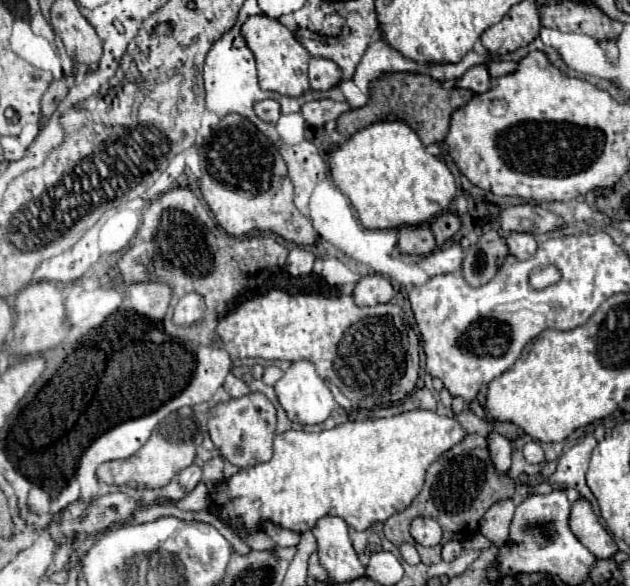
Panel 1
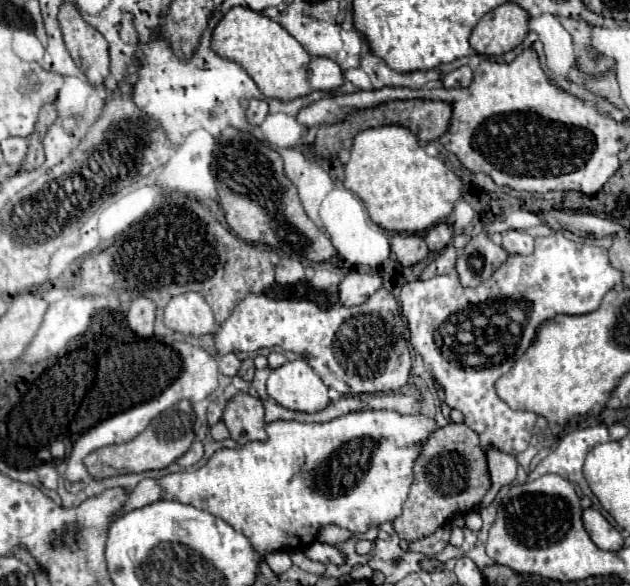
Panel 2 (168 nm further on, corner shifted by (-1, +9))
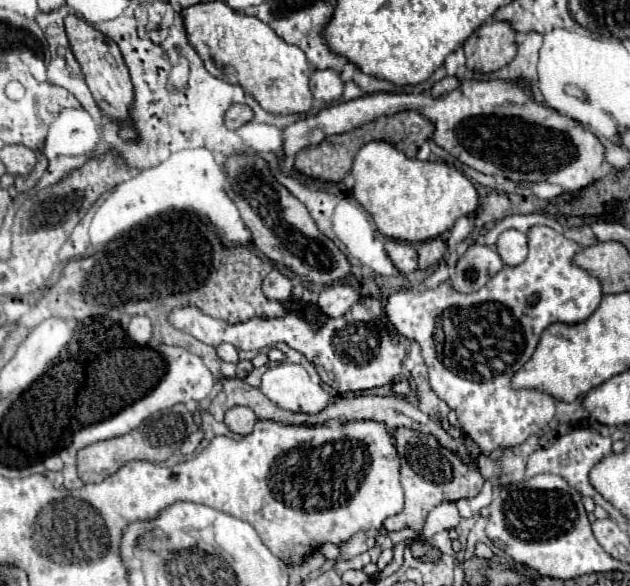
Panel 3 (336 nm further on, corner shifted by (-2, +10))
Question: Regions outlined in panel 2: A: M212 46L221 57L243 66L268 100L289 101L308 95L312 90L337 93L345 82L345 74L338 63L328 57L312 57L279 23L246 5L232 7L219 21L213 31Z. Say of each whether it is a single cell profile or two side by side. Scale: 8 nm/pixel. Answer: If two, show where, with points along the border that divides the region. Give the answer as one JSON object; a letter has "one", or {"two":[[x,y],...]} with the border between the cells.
{"A":{"two":[[312,57],[307,70],[308,83],[312,89]]}}

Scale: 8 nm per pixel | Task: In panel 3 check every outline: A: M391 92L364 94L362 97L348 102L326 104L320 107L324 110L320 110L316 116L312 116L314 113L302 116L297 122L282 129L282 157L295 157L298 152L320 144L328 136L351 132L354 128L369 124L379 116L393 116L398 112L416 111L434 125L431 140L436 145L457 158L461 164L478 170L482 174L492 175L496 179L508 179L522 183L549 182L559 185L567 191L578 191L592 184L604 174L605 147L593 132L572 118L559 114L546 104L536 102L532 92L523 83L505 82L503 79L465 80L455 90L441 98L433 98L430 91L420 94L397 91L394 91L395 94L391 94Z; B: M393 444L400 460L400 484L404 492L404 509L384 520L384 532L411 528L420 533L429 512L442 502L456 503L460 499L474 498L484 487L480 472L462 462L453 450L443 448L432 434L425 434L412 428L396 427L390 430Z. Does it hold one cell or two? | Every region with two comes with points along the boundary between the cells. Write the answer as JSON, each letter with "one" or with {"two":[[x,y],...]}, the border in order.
{"A":"one","B":"one"}

